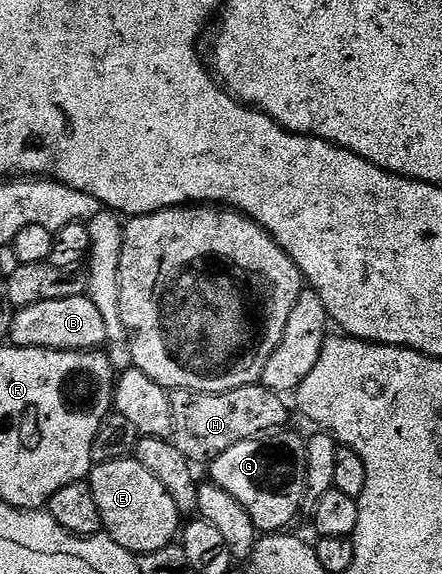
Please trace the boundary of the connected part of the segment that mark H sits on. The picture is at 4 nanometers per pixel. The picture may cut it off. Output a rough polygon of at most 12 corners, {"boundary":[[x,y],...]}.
{"boundary":[[260,384],[174,390],[171,441],[194,464],[280,430],[286,399]]}

